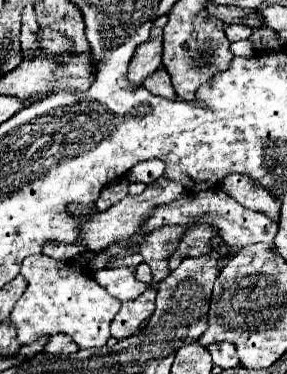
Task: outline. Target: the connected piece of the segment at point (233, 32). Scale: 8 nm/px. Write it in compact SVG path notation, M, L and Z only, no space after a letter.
M232 24L232 26L226 26L224 32L226 32L228 40L234 42L234 40L246 40L246 38L250 38L252 28L248 28L248 26L244 26L244 24Z

